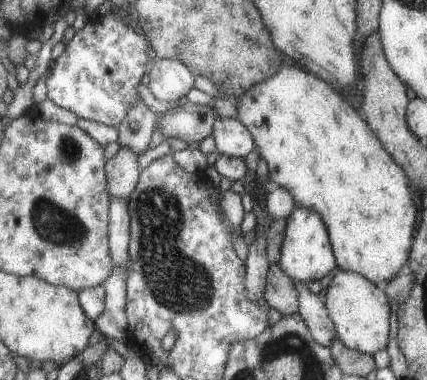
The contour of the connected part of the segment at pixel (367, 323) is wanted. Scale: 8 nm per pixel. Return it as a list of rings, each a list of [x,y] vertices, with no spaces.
[[[340,270],[335,274],[327,289],[326,305],[337,327],[337,337],[342,340],[343,345],[374,356],[386,349],[392,334],[392,326],[390,326],[392,302],[388,300],[381,285],[368,280],[364,274]]]

